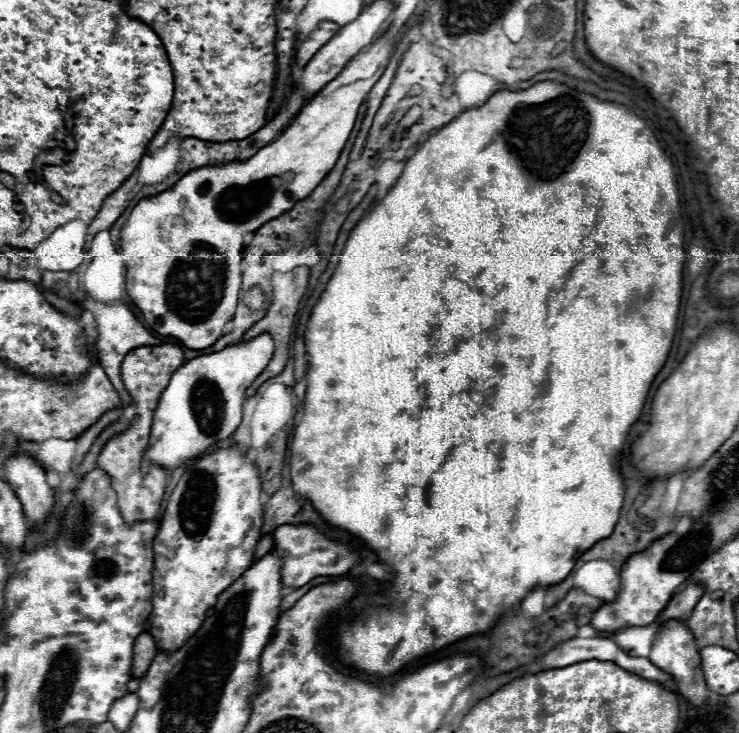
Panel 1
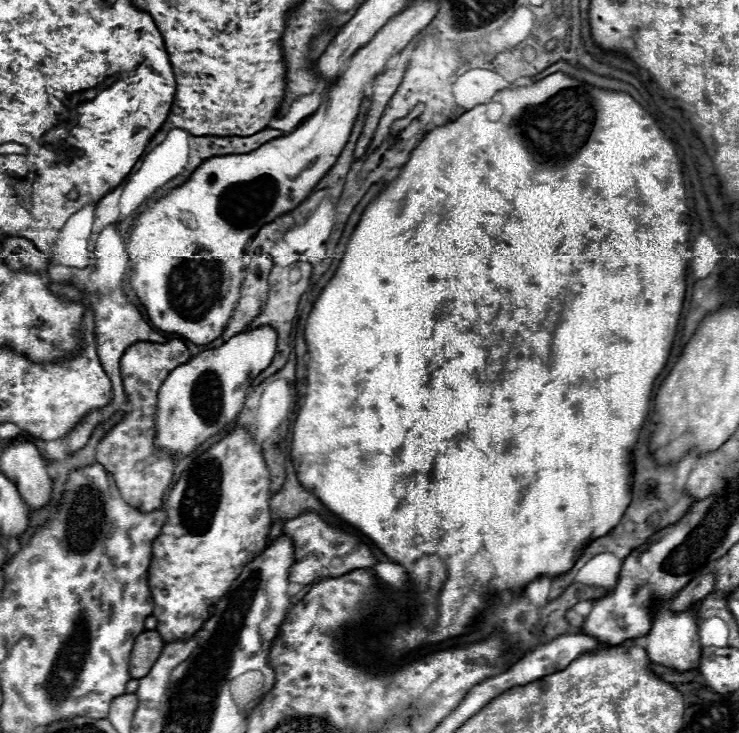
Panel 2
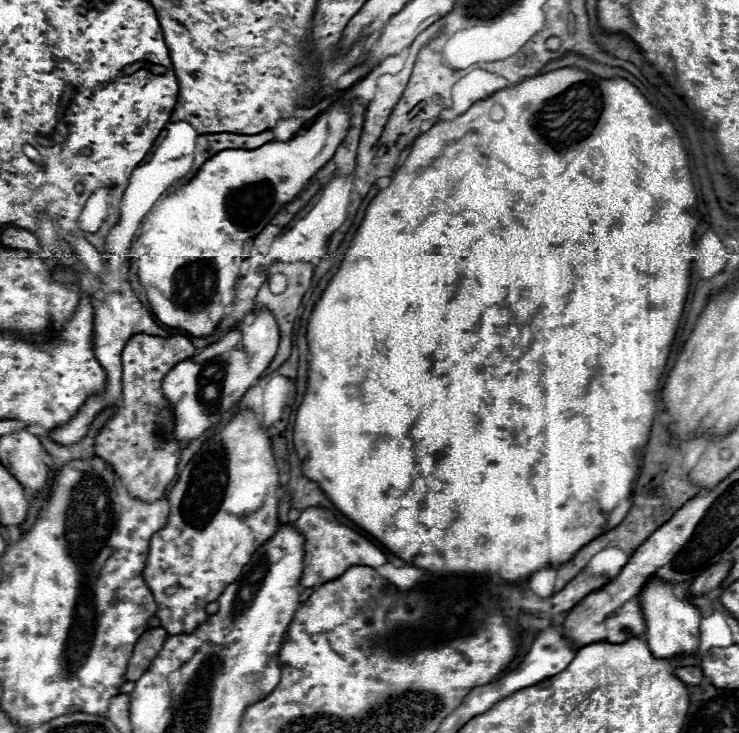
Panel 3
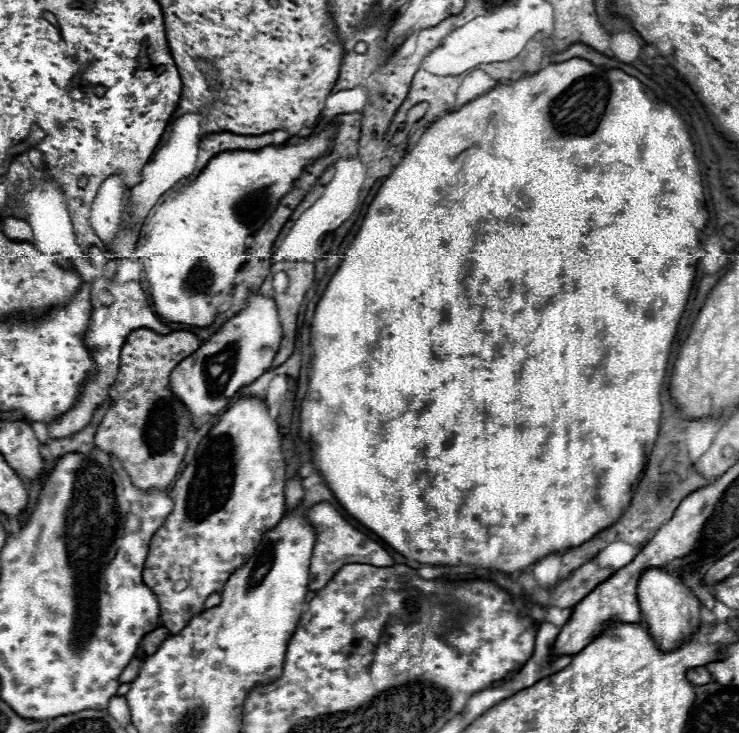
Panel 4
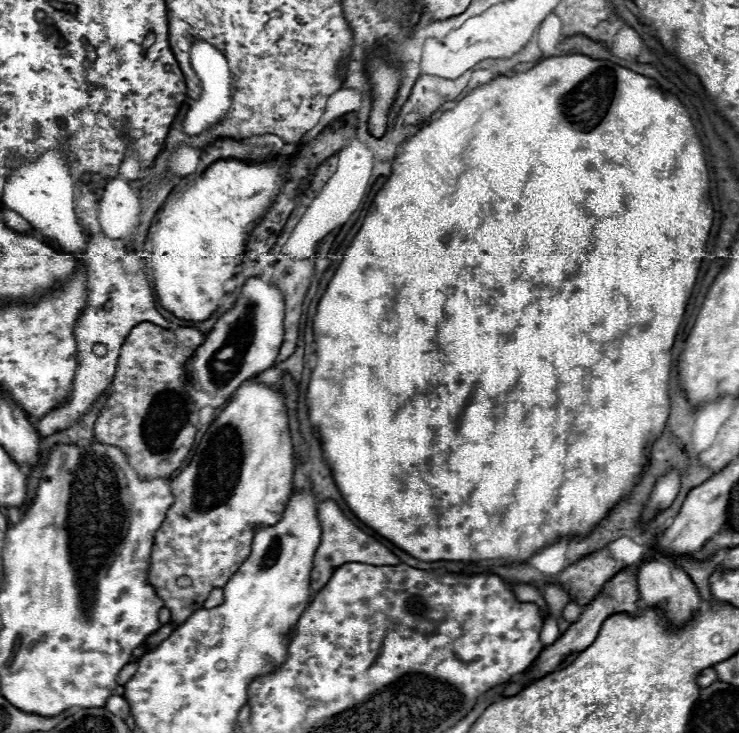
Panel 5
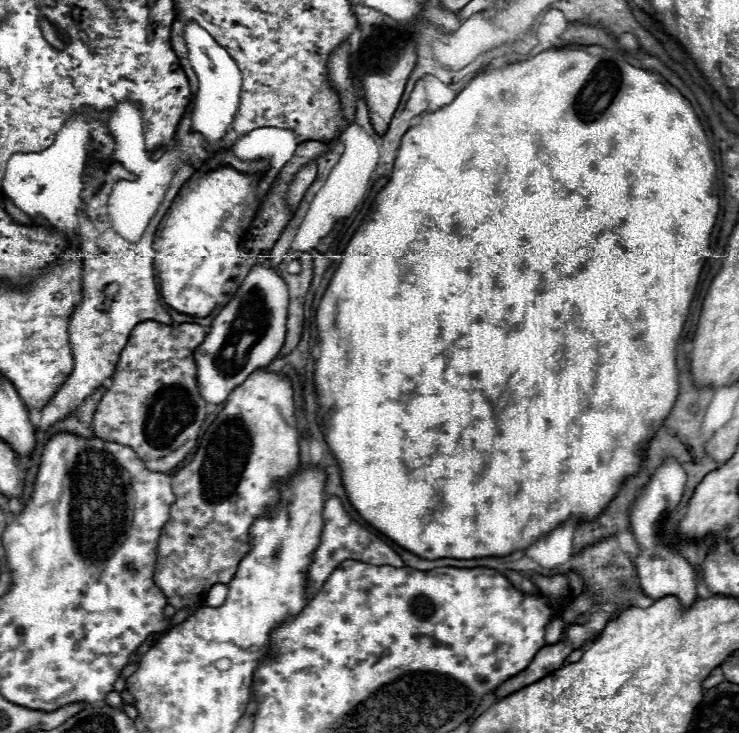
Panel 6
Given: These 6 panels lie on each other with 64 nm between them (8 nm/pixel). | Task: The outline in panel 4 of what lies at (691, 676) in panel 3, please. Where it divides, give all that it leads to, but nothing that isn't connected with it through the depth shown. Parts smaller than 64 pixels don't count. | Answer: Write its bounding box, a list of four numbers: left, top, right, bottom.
[686,666,712,686]

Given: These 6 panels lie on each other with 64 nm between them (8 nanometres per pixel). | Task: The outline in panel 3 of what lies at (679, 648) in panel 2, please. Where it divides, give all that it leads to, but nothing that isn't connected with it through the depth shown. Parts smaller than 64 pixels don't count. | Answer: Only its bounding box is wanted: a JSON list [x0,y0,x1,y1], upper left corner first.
[642,580,700,660]

